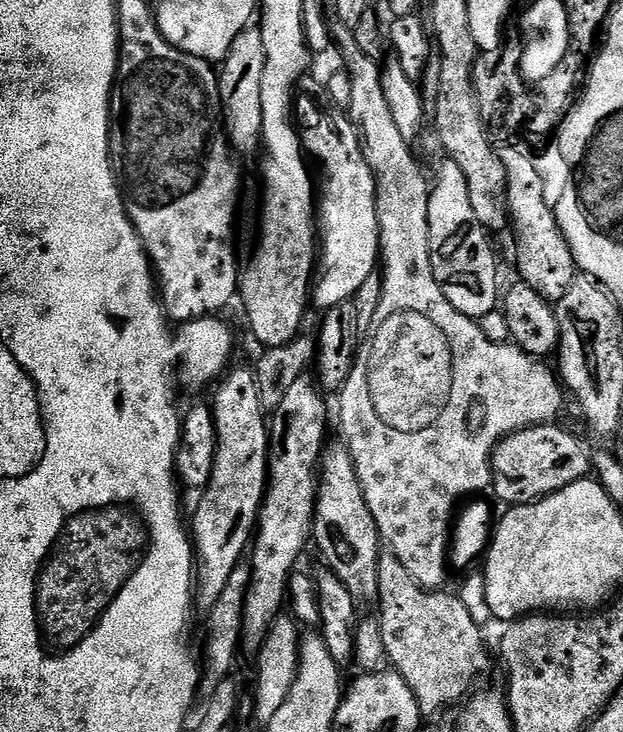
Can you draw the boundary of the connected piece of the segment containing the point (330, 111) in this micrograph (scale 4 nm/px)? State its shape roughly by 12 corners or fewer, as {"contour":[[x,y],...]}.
{"contour":[[323,91],[294,100],[320,163],[310,296],[349,303],[377,271],[376,176]]}

